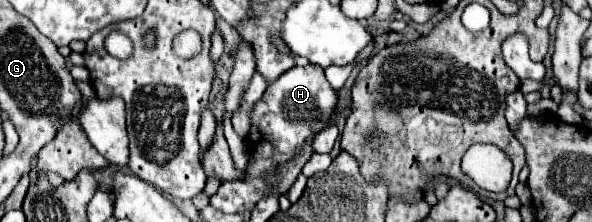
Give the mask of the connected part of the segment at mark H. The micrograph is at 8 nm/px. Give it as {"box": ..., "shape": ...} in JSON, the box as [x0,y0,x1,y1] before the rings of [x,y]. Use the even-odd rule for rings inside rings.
{"box":[248,63,336,177],"shape":[[[308,63],[306,67],[288,69],[272,87],[266,89],[264,97],[256,103],[252,111],[252,129],[248,133],[248,175],[262,177],[276,169],[276,165],[284,163],[296,153],[296,147],[320,131],[320,123],[328,119],[328,111],[336,107],[336,93],[326,81],[324,69]]]}

